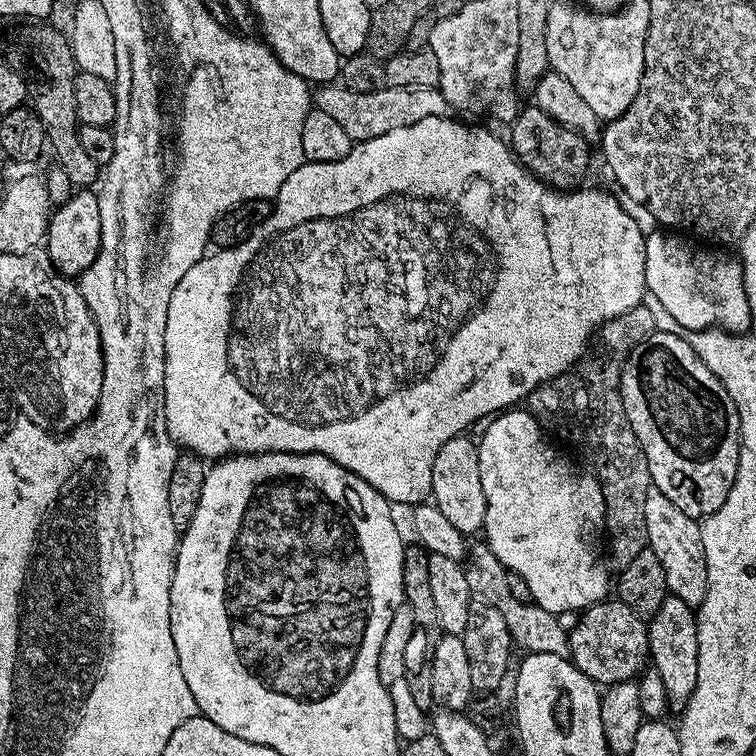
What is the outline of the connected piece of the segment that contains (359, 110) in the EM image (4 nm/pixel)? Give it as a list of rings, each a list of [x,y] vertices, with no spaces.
[[[336,82],[315,89],[314,107],[322,110],[322,114],[330,114],[330,118],[335,118],[354,142],[378,138],[378,134],[390,134],[390,130],[420,124],[422,118],[427,116],[448,116],[450,112],[439,88],[385,86],[370,93],[359,93]]]

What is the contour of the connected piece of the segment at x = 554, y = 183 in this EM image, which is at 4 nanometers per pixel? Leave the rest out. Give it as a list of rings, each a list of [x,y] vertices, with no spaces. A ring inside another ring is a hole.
[[[535,106],[521,107],[516,119],[510,125],[512,140],[510,147],[513,156],[536,176],[557,190],[575,190],[585,183],[584,175],[588,172],[589,141],[582,139],[577,132],[564,128],[550,114]]]

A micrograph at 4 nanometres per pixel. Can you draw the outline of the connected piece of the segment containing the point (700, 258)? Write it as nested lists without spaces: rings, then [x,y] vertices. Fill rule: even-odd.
[[[657,230],[656,232],[645,236],[644,238],[644,287],[647,295],[655,302],[662,302],[666,306],[666,311],[673,317],[677,322],[680,322],[685,330],[691,330],[694,332],[702,332],[705,330],[719,330],[721,332],[731,332],[733,334],[743,334],[747,332],[748,327],[753,324],[750,318],[750,302],[746,298],[746,286],[744,285],[744,266],[739,259],[736,260],[732,256],[727,256],[727,251],[724,250],[713,250],[708,246],[700,246],[704,248],[691,248],[684,240],[685,237],[680,234],[673,234],[668,230]]]

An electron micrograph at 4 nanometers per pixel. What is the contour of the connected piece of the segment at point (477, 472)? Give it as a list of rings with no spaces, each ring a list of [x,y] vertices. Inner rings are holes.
[[[461,434],[438,450],[434,458],[431,503],[455,528],[465,534],[479,533],[486,522],[486,490],[482,490],[480,450],[475,439]]]

